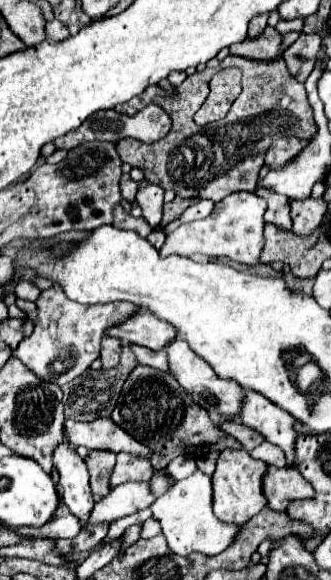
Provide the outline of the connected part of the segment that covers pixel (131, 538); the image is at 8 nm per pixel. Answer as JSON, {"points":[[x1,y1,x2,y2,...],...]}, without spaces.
{"points":[[141,524,129,526,129,528,121,534,121,538,119,538,119,542,121,542,121,550,119,550,117,556,123,556,125,550,127,550,129,546,133,546,133,544,139,540,139,536,141,536]]}

